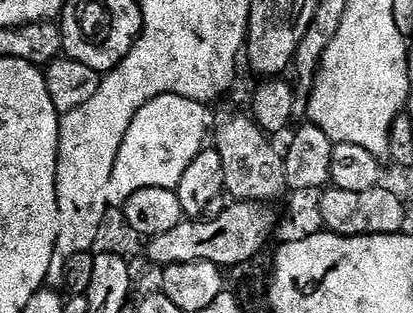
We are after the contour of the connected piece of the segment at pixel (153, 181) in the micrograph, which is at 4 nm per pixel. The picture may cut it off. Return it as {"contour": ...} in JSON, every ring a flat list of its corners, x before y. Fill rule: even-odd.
{"contour":[[174,94,159,95,139,108,127,128,126,138,119,148,109,185,109,205,124,207,125,202,139,192,139,188,167,188,176,190,187,164,206,145,205,121,209,114,206,103,187,100]]}

